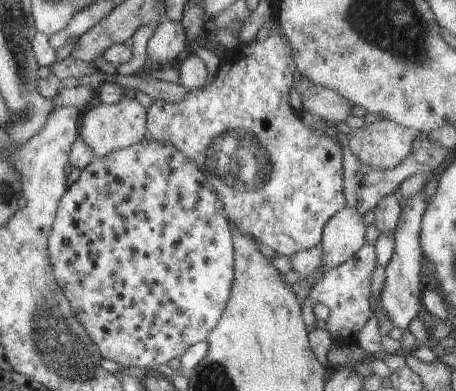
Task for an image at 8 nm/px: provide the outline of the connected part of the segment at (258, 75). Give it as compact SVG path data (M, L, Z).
M271 33L263 42L256 40L255 42L242 43L239 47L231 48L231 50L226 49L224 58L213 62L212 80L207 82L202 89L188 91L187 96L181 102L156 100L152 104L147 111L146 131L143 137L143 140L161 140L165 144L173 144L175 150L179 150L187 158L191 158L199 166L199 170L205 174L207 182L213 186L219 200L223 202L228 221L233 222L243 234L261 240L264 245L266 244L269 248L275 250L280 258L291 257L293 254L301 252L301 250L307 250L307 248L319 245L326 222L346 206L342 146L337 144L331 136L327 136L325 131L313 130L313 128L305 126L301 121L300 113L297 113L289 105L289 92L291 92L291 86L293 80L295 80L296 64L291 45L287 41L282 34Z

